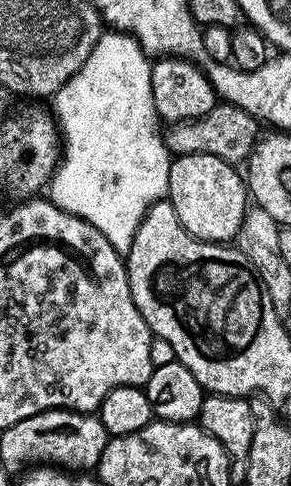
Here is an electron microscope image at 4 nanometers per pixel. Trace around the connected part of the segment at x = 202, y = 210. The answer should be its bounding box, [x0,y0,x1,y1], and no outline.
[168,153,248,244]

